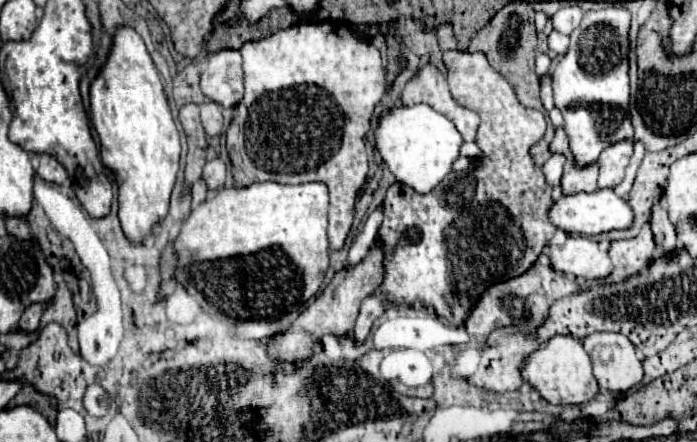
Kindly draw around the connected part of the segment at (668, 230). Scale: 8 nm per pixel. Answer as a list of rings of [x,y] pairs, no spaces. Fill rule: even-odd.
[[[656,200],[652,206],[652,232],[654,232],[654,242],[660,246],[664,254],[674,254],[676,250],[676,228],[668,218],[668,210],[664,206],[664,200]]]

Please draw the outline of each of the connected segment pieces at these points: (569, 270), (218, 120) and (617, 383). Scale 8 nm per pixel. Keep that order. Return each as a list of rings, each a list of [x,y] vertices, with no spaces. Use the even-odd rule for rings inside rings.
[[[568,236],[562,246],[548,246],[548,258],[554,270],[582,278],[604,278],[612,270],[608,252],[592,238]]]
[[[208,100],[208,102],[200,104],[200,118],[202,118],[202,126],[204,126],[208,136],[220,134],[220,130],[222,130],[222,108],[216,102]]]
[[[594,332],[582,340],[600,390],[626,392],[642,380],[642,364],[624,334]]]

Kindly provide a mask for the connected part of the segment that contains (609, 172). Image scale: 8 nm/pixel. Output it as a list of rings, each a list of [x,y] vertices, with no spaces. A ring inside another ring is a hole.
[[[620,140],[612,146],[608,146],[600,158],[600,178],[598,178],[598,186],[600,188],[614,188],[616,184],[622,182],[624,178],[624,170],[630,162],[632,156],[632,142],[630,140]]]

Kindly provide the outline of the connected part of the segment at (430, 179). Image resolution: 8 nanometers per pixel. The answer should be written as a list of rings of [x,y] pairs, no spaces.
[[[426,104],[394,106],[384,110],[378,118],[374,140],[376,150],[396,180],[412,186],[420,194],[430,192],[442,182],[442,178],[452,170],[452,162],[458,158],[458,148],[462,144],[462,136],[456,126]]]

